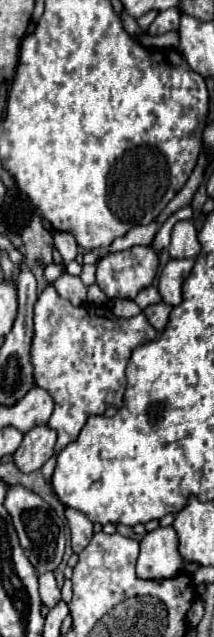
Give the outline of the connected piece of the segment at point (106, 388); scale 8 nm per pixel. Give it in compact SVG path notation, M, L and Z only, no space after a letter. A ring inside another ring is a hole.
M47 286L47 288L45 288L45 292L39 296L39 300L37 300L37 304L35 304L35 340L33 340L33 354L31 354L31 358L33 358L33 374L35 374L35 378L37 378L37 386L43 388L43 390L47 390L47 392L53 396L53 400L55 400L55 410L53 410L51 420L49 420L49 426L51 426L53 430L57 430L57 434L59 434L57 444L55 444L55 452L61 452L69 442L75 442L75 440L77 440L81 428L85 426L85 422L87 422L87 418L89 418L91 414L103 414L103 412L107 410L107 406L121 406L121 402L123 402L123 392L125 392L125 366L127 366L127 362L129 362L129 358L131 358L131 352L133 352L133 348L137 348L141 342L149 342L149 340L153 340L153 338L157 338L157 332L153 330L153 326L149 326L149 322L145 322L145 316L143 316L143 314L139 314L137 318L117 318L117 316L115 316L111 310L107 310L107 308L97 308L97 306L91 306L91 308L75 308L75 306L71 306L71 302L63 300L63 298L55 292L53 286Z

